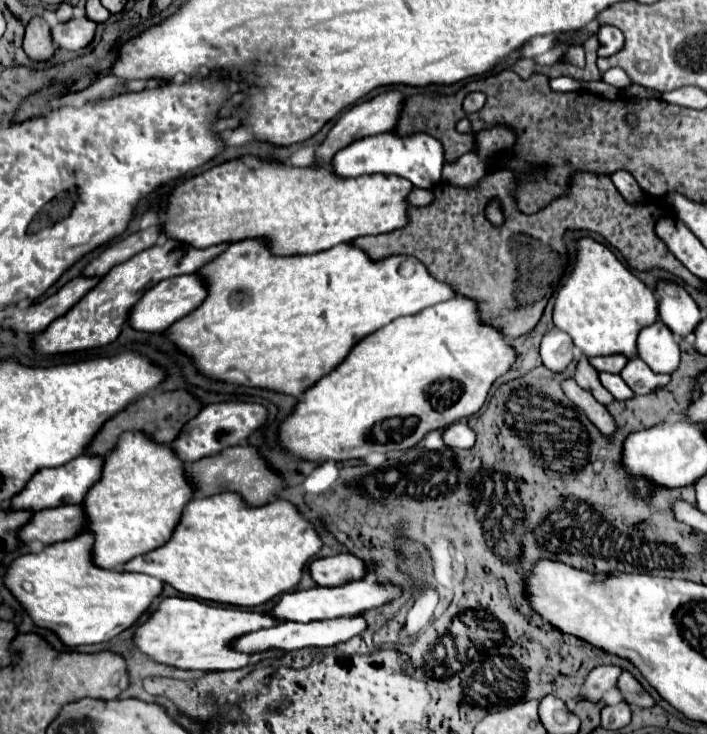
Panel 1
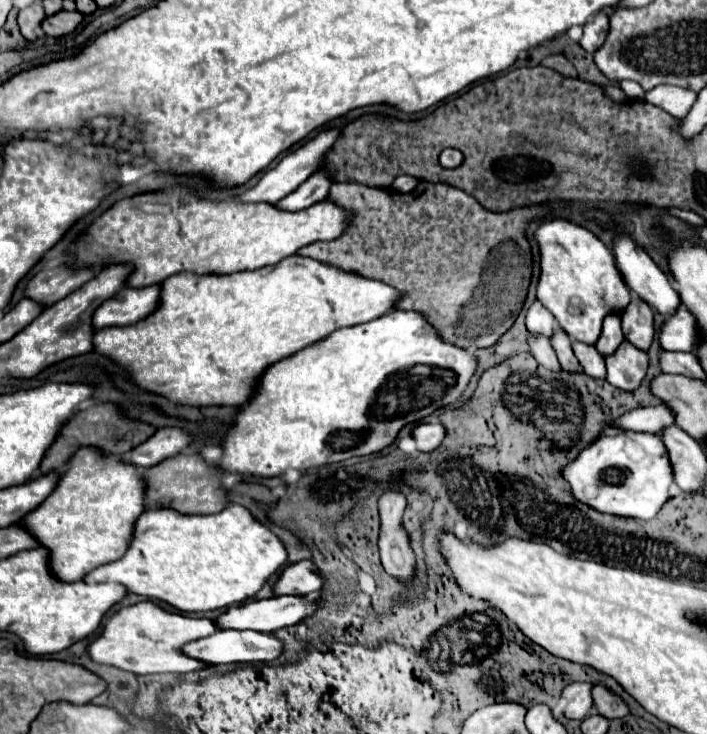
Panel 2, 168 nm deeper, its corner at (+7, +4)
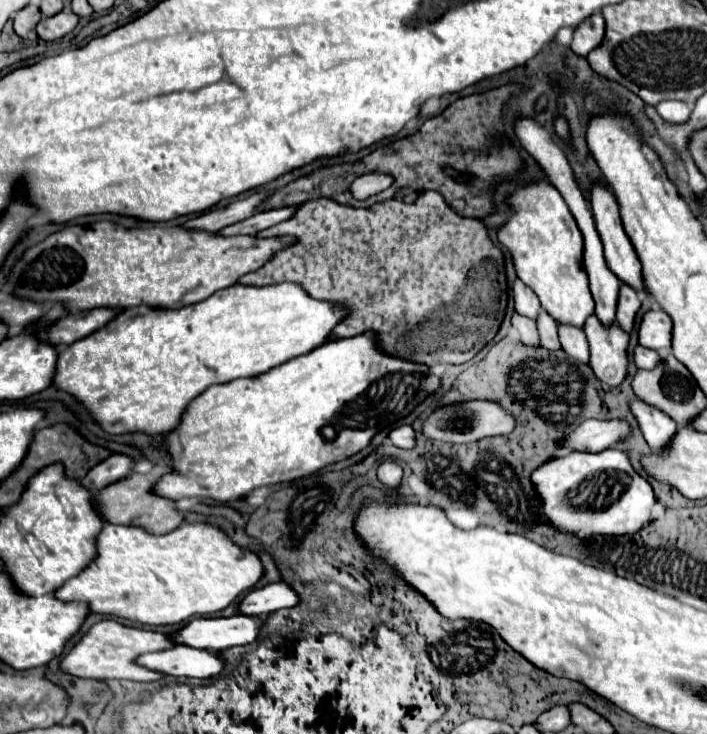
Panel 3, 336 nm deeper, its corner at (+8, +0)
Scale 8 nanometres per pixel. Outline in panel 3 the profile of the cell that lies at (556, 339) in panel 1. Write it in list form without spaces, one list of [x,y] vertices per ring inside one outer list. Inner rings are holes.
[[[514,279],[512,283],[512,299],[514,299],[514,309],[518,313],[524,313],[526,317],[536,319],[536,313],[540,311],[540,301],[532,293],[532,289],[528,289],[520,279]]]

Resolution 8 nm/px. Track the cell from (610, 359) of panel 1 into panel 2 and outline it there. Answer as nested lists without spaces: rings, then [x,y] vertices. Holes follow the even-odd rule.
[[[609,315],[609,317],[603,321],[603,331],[601,331],[601,337],[599,337],[595,349],[597,349],[603,357],[607,357],[607,355],[613,355],[621,343],[623,343],[621,317]]]

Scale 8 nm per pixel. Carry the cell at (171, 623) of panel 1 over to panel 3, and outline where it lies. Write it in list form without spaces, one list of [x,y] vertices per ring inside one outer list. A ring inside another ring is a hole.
[[[104,619],[88,629],[84,637],[70,649],[70,653],[62,659],[60,669],[68,675],[80,677],[80,679],[96,679],[96,681],[108,681],[108,679],[130,679],[130,681],[158,681],[164,675],[152,673],[148,669],[140,669],[136,665],[136,657],[150,651],[168,649],[172,643],[164,633],[148,631],[148,629],[136,629],[126,627],[114,619]]]

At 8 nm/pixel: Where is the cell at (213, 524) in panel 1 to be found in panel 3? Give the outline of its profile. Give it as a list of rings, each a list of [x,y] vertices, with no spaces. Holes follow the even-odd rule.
[[[208,523],[180,525],[166,535],[152,537],[144,529],[124,525],[104,525],[96,535],[96,557],[76,577],[68,579],[54,597],[60,601],[84,601],[90,613],[136,621],[140,625],[176,625],[186,623],[192,617],[202,617],[228,607],[236,597],[250,591],[262,577],[260,559],[234,545],[224,531]]]

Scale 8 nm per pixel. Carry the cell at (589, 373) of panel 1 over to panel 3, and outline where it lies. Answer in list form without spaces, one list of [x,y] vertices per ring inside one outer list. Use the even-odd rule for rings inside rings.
[[[540,309],[538,317],[536,317],[536,327],[538,327],[540,343],[542,343],[546,349],[560,349],[556,321],[554,321],[554,319],[544,311],[544,309]]]

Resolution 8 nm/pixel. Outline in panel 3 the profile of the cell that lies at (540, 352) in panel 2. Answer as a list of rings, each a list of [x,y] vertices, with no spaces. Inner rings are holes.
[[[512,313],[512,327],[514,331],[518,331],[520,341],[524,341],[524,345],[540,345],[540,337],[536,333],[536,323],[530,317],[524,317],[520,313]]]

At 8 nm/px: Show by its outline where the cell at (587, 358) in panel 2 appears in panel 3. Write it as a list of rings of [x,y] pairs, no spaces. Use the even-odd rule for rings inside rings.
[[[558,323],[558,337],[562,349],[576,361],[588,363],[588,341],[584,337],[584,331],[568,325],[568,323]]]

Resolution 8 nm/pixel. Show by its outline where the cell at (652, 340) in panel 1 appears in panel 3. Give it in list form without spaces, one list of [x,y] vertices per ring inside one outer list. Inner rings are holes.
[[[620,283],[620,291],[618,291],[618,307],[616,307],[616,321],[618,325],[630,333],[632,327],[634,327],[634,317],[636,317],[636,311],[640,309],[640,299],[636,295],[636,291],[626,285],[626,283]]]

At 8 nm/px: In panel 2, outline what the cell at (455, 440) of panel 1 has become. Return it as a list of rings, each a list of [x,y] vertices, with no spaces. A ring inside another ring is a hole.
[[[421,423],[413,429],[413,437],[417,441],[419,451],[433,451],[443,443],[447,429],[439,423]]]

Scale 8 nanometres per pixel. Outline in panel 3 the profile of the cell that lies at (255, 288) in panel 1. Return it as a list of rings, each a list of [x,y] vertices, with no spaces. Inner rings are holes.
[[[286,283],[270,287],[232,285],[216,291],[206,301],[176,311],[156,311],[144,307],[126,309],[88,337],[58,349],[52,385],[78,399],[90,417],[110,435],[134,431],[146,435],[166,433],[180,423],[188,403],[210,385],[258,377],[276,365],[306,355],[328,339],[328,333],[332,333],[336,321],[340,321],[344,313],[346,309],[340,309],[330,301],[316,301],[308,297],[304,289],[298,289],[298,285]]]

